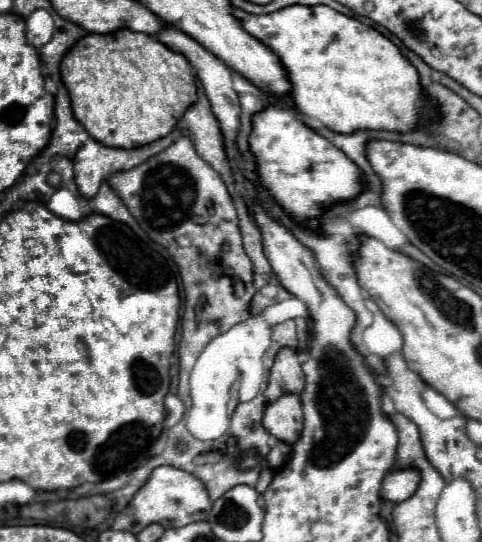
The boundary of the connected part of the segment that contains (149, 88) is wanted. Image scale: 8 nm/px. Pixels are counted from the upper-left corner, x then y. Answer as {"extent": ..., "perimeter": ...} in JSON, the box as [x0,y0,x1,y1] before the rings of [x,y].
{"extent":[62,29,196,147],"perimeter":[[[118,29],[114,33],[90,33],[82,37],[62,59],[62,81],[70,93],[74,117],[84,129],[102,145],[108,147],[142,147],[160,137],[166,137],[184,111],[196,101],[196,77],[184,55],[164,47],[158,39],[146,33],[130,29]]]}

